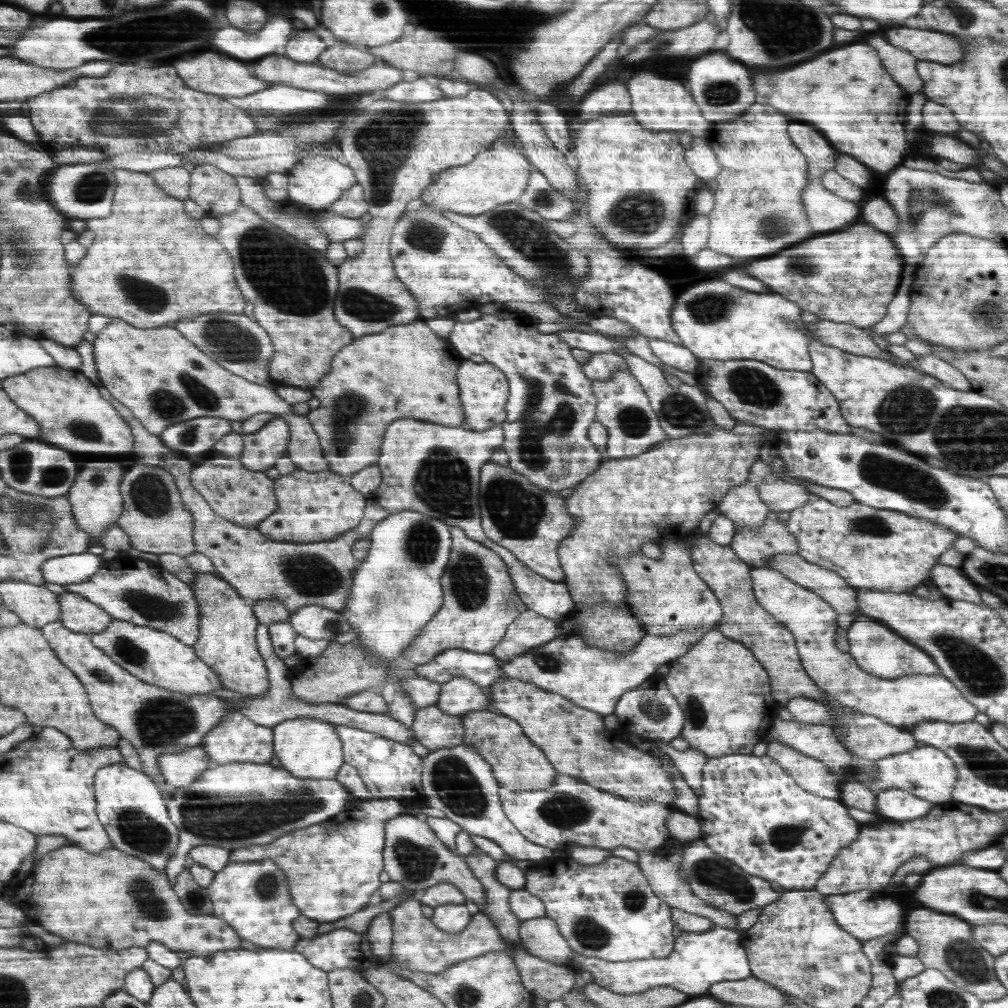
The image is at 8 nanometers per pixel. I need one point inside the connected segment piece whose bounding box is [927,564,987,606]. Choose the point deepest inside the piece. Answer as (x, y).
(952, 582)

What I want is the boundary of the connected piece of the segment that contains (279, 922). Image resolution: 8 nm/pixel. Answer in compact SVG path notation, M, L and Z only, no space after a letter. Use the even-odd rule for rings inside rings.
M272 860L258 861L230 861L230 864L217 873L217 878L209 887L209 893L215 904L215 914L225 918L238 933L262 949L294 950L301 936L294 930L294 922L300 916L300 908L293 902L293 894L289 890L288 879L285 872Z

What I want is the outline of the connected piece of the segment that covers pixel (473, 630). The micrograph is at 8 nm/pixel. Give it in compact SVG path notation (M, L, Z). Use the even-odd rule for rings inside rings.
M453 527L450 530L452 557L441 578L442 590L445 591L444 602L434 618L426 624L422 634L414 638L413 644L402 654L405 667L426 664L451 648L489 653L502 640L510 622L526 611L526 605L516 594L516 587L512 584L503 558L468 538L461 528Z

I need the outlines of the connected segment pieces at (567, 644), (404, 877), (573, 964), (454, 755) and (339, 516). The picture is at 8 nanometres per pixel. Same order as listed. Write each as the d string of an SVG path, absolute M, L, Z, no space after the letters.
M704 628L690 632L685 629L672 636L652 636L646 632L646 636L638 641L637 648L630 649L630 653L624 655L592 646L580 635L570 633L532 647L524 655L510 659L503 664L503 674L561 694L578 706L607 717L615 711L616 703L622 694L644 684L658 672L660 665L690 652L694 643L704 637L704 633Z
M403 813L385 822L384 826L386 826L384 869L390 877L390 881L398 882L405 891L392 900L384 900L386 910L392 910L394 906L398 906L406 900L419 897L428 888L440 883L449 883L456 886L465 895L465 900L473 900L477 904L479 912L484 913L486 897L482 884L475 878L472 869L466 863L466 859L444 845L444 842L436 837L423 817Z
M714 923L714 928L706 931L683 932L676 940L676 948L666 958L610 962L602 958L585 957L574 953L570 959L560 961L557 965L575 972L588 972L594 984L617 994L644 992L650 988L661 990L669 987L684 992L688 997L696 997L707 993L713 983L744 980L753 976L741 941L741 935L734 929Z
M464 744L430 751L422 758L421 784L427 797L427 807L444 812L444 816L460 825L468 834L476 834L500 845L508 858L541 861L555 852L528 840L505 816L501 804L500 787L492 775L490 764L475 749Z
M297 468L273 482L277 509L255 526L268 539L290 543L330 541L364 520L369 497L358 491L347 477L334 471L310 472Z

